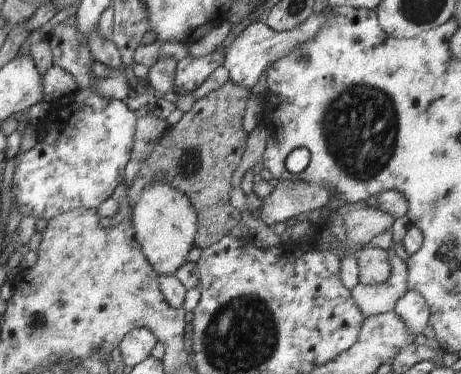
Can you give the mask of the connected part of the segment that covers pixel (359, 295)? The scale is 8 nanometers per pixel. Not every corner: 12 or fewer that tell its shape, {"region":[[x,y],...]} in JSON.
{"region":[[406,261],[383,284],[350,290],[364,317],[393,312],[408,291]]}

